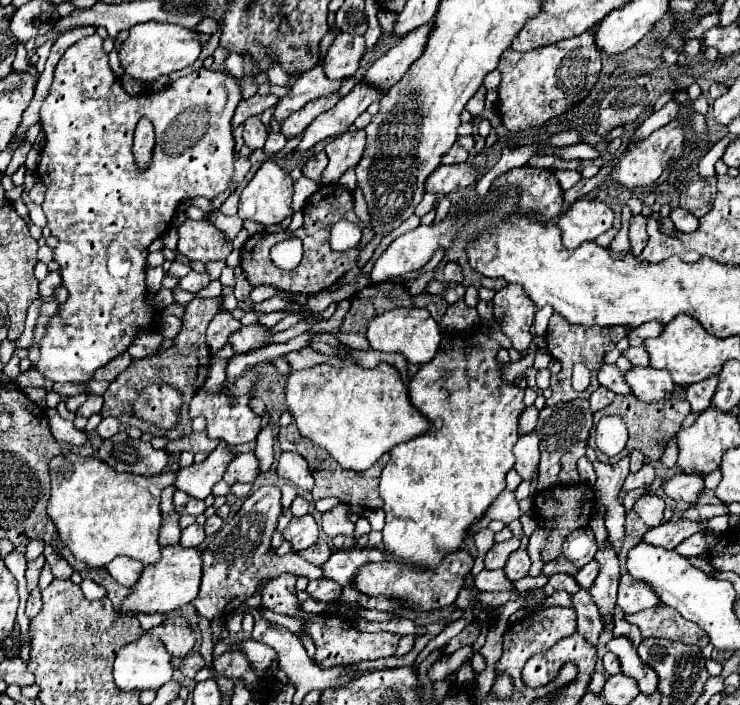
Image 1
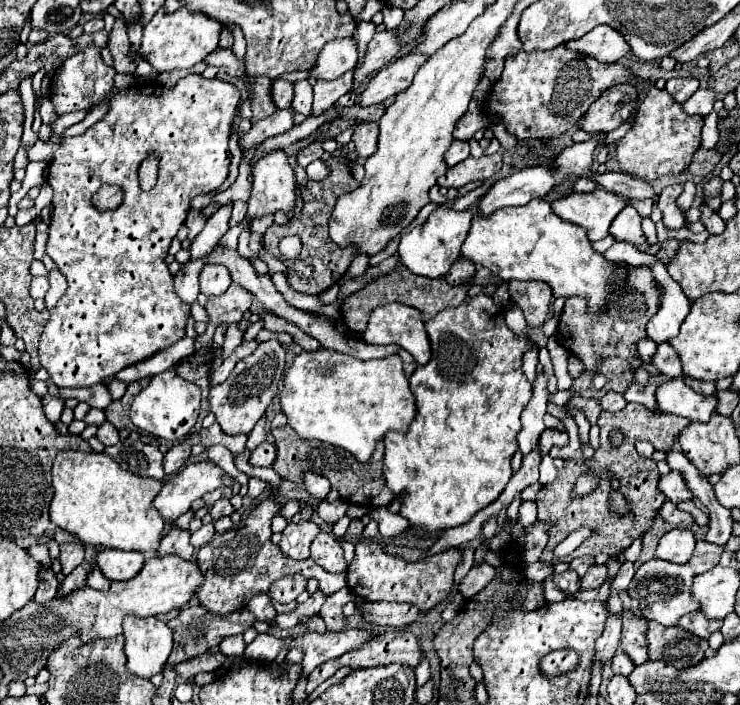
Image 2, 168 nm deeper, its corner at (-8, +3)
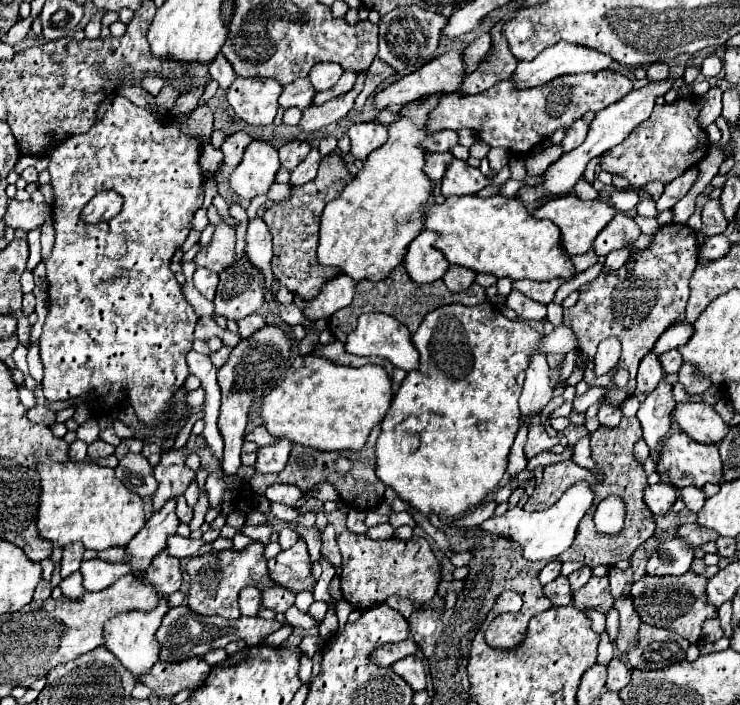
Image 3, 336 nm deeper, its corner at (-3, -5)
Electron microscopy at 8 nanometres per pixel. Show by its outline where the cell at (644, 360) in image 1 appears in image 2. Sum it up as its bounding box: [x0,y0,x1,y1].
[652,342,682,378]

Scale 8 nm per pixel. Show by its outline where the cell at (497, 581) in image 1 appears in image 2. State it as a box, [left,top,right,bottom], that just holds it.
[460,564,496,596]

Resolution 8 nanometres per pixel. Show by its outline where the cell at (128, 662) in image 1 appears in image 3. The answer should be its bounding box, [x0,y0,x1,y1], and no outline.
[103,598,169,676]

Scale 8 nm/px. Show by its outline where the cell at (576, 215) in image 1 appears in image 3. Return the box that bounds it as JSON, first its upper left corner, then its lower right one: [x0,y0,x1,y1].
[533,194,617,256]

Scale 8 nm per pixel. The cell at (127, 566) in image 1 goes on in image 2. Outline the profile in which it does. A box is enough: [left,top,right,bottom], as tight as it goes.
[98,550,146,580]

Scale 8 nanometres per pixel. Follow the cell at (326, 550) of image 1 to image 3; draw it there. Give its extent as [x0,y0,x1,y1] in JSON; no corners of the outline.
[301,526,321,562]

